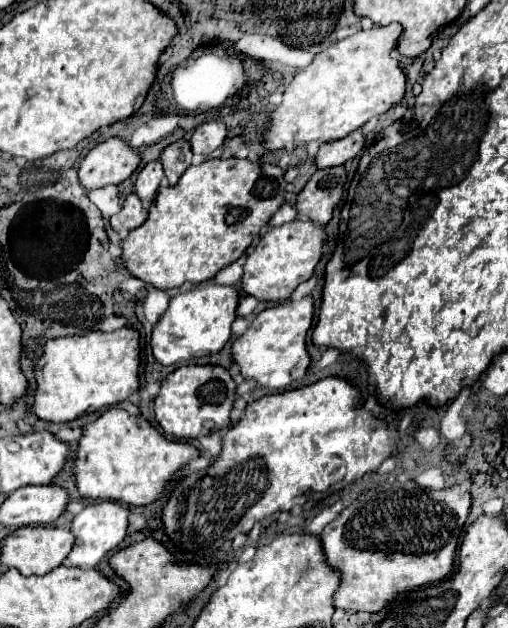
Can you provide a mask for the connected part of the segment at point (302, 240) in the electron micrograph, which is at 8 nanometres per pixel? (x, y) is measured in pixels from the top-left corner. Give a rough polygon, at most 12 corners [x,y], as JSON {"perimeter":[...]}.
{"perimeter":[[310,219],[268,229],[244,263],[242,289],[288,299],[324,255]]}

